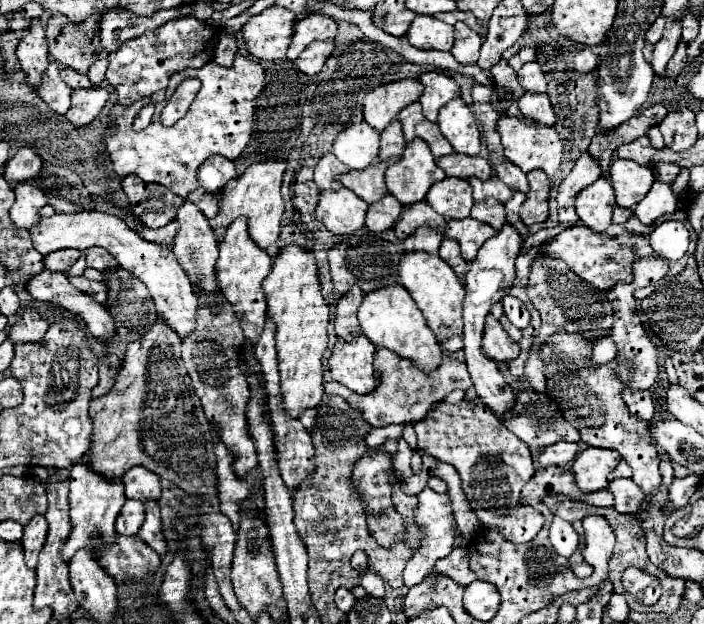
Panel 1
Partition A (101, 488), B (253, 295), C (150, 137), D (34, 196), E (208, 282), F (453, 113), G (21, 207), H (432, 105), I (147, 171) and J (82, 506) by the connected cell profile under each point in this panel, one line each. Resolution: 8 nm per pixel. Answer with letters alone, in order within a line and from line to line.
A J
B
C I
D G
E
F
H

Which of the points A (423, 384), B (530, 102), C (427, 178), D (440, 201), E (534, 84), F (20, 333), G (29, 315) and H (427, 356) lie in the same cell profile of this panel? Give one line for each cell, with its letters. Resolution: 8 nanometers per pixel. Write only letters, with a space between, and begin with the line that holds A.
A
B
C
D
E
F G
H

